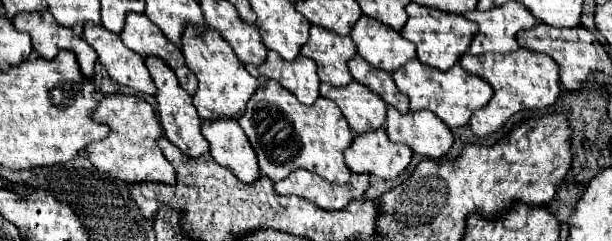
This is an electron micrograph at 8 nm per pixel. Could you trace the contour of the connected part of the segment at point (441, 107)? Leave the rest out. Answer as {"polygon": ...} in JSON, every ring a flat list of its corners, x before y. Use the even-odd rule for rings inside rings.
{"polygon":[[412,59,406,65,402,65,398,71,394,71,392,77,394,77,398,89,410,97,410,111,428,109,428,111,436,113,450,129,466,125,470,121,472,113,476,109,484,107,492,99,490,83,478,75,464,71,458,63,448,71,440,71,430,65,424,65,418,59]]}

